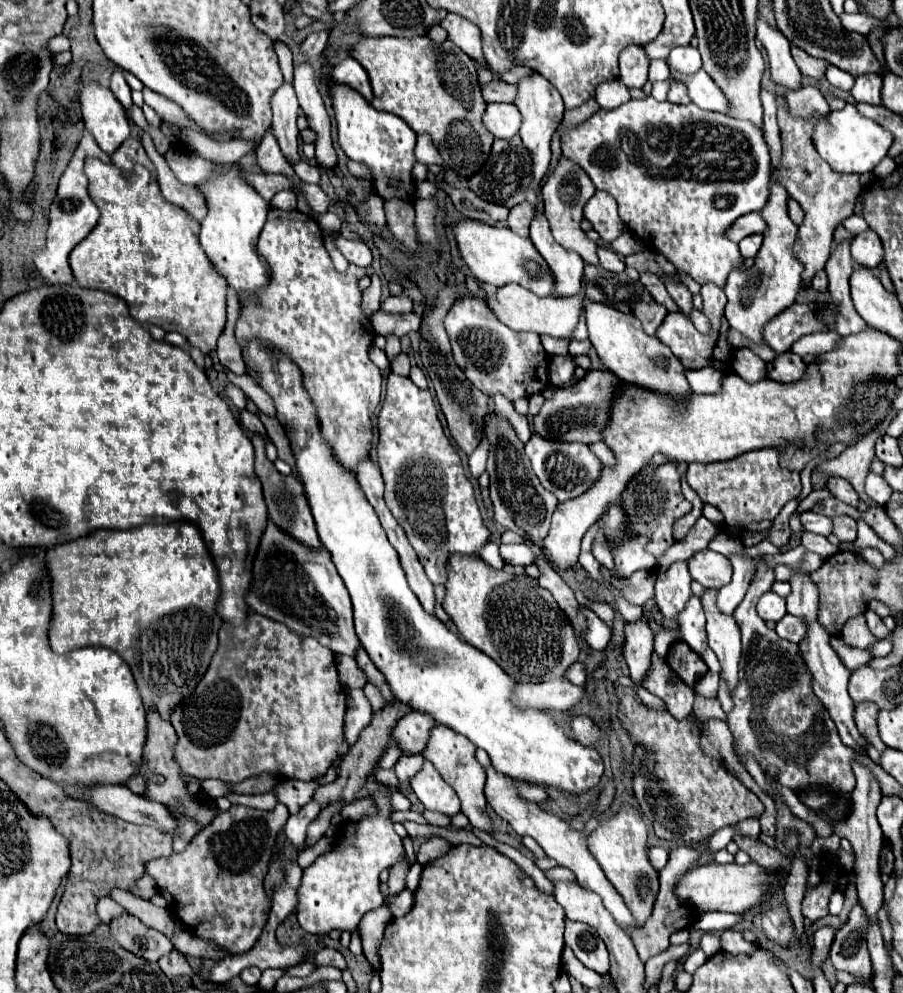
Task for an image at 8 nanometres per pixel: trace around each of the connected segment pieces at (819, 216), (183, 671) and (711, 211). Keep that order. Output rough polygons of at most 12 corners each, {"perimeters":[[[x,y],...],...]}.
{"perimeters":[[[787,113],[777,179],[803,205],[793,253],[803,283],[831,255],[835,227],[853,215],[859,175],[817,155],[813,119]],[[189,521],[51,547],[49,647],[115,651],[169,721],[217,649]],[[629,99],[561,135],[627,229],[721,289],[769,197],[749,121]]]}

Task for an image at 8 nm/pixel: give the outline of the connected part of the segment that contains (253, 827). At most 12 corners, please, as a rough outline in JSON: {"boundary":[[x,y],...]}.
{"boundary":[[283,803],[231,805],[149,861],[169,909],[233,955],[259,939]]}

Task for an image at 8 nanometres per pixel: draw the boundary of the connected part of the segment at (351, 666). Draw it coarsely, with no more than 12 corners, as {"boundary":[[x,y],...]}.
{"boundary":[[347,657],[335,659],[339,681],[347,689],[367,683],[359,665]]}

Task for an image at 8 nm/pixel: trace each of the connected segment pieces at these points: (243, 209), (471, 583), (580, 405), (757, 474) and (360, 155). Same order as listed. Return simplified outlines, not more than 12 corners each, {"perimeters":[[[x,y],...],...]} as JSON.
{"perimeters":[[[235,167],[201,191],[205,255],[239,297],[271,279],[269,205]],[[449,557],[443,609],[519,683],[563,677],[575,629],[549,591]],[[589,371],[533,417],[553,441],[601,441],[621,379]],[[777,449],[691,463],[687,481],[741,527],[799,497]],[[323,67],[339,145],[379,197],[413,199],[415,131]]]}

